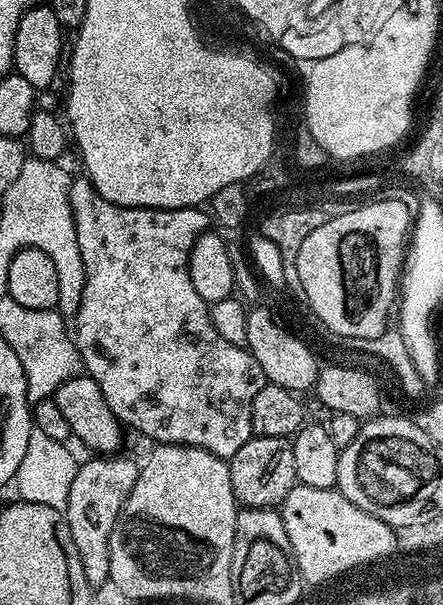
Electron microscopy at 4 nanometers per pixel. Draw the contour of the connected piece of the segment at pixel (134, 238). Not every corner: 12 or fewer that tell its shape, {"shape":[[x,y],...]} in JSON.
{"shape":[[87,178],[82,368],[125,429],[231,460],[266,383],[190,282],[195,208]]}

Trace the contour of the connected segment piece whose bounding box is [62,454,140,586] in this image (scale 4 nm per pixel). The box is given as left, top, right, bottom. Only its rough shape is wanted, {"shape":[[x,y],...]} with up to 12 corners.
{"shape":[[124,454],[79,465],[63,514],[86,582],[107,585],[110,534],[140,473]]}

